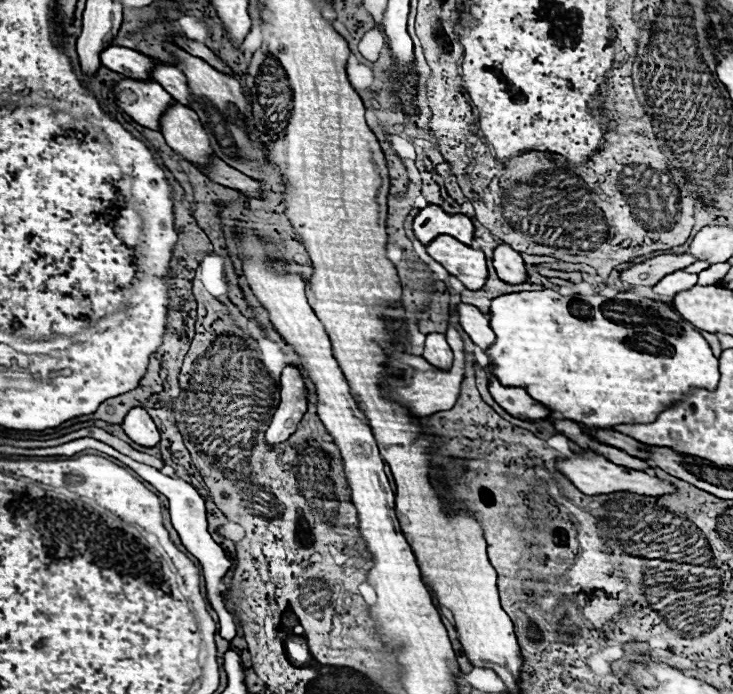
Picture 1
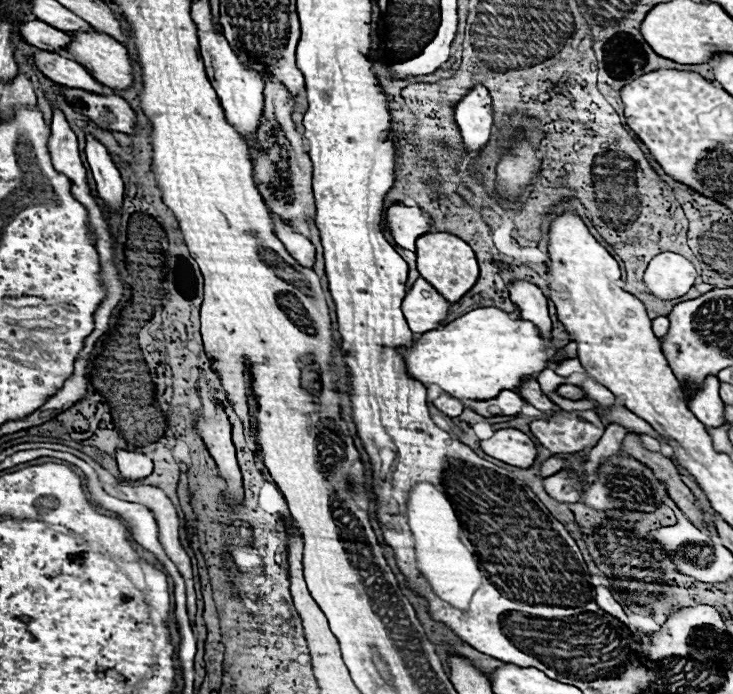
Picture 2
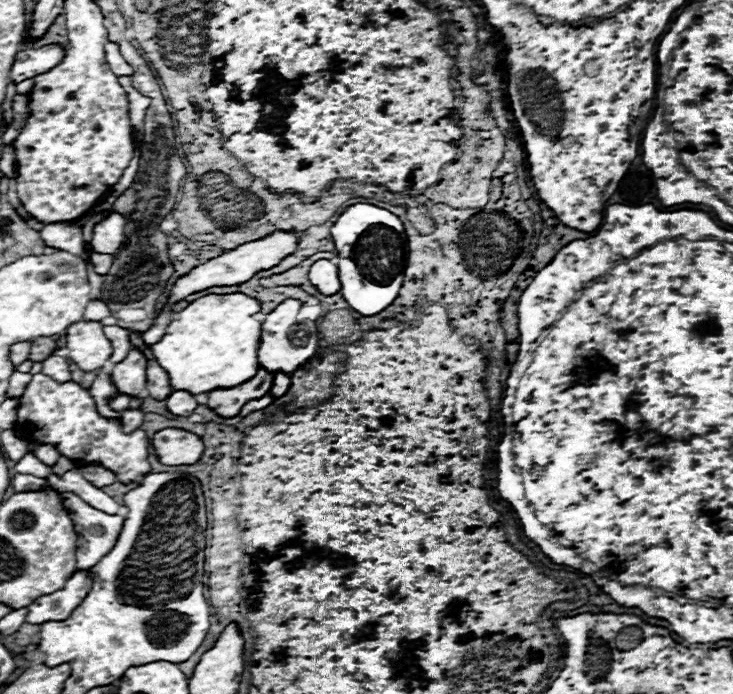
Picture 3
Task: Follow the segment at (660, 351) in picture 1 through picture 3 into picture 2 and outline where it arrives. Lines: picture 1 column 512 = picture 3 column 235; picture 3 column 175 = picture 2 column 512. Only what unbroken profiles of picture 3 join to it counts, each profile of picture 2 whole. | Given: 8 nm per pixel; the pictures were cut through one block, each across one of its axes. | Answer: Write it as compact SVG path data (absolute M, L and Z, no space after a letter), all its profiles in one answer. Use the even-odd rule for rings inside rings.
M476 308L442 328L424 332L418 340L412 342L412 346L398 348L398 354L406 364L408 376L422 382L424 386L438 384L446 394L458 400L490 400L490 396L498 396L502 388L514 390L522 382L522 378L534 376L548 368L550 348L552 342L542 340L530 322L514 320L512 314L506 314L498 308Z

